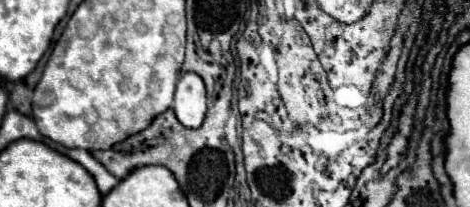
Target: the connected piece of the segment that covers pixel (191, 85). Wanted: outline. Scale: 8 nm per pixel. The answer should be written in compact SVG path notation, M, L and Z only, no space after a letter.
M187 72L181 76L171 108L185 128L199 128L203 124L207 112L207 96L205 84L197 74Z

